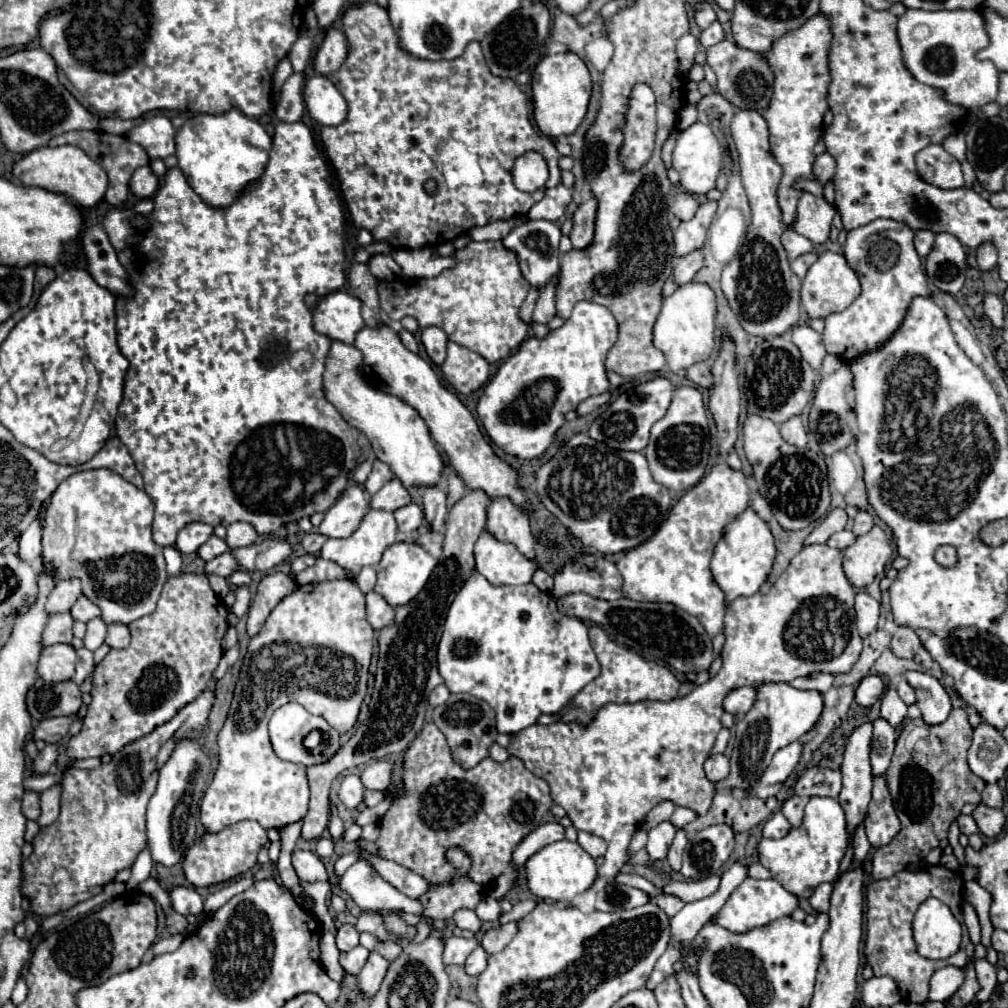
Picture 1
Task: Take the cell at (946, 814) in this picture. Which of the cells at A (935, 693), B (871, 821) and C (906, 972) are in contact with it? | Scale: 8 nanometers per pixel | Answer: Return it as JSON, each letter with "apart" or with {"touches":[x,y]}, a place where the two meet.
{"A":{"touches":[937,723]},"B":{"touches":[895,812]},"C":{"touches":[888,877]}}

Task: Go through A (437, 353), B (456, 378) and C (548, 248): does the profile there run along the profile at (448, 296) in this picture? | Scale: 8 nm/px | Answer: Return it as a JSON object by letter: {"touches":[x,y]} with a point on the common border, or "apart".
{"A":{"touches":[440,329]},"B":{"touches":[473,351]},"C":{"touches":[517,260]}}

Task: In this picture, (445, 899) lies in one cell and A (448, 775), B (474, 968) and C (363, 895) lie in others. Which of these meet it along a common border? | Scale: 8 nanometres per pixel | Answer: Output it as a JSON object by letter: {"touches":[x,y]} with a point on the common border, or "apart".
{"A":{"touches":[455,868]},"B":"apart","C":{"touches":[423,906]}}

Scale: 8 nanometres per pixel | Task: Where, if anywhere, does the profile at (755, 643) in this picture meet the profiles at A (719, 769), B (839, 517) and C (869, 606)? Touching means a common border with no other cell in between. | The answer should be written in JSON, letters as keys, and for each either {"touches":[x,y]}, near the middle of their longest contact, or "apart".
{"A":{"touches":[705,773]},"B":{"touches":[816,543]},"C":{"touches":[853,601]}}

